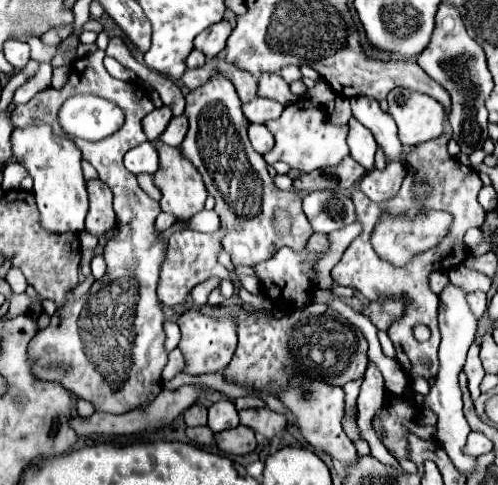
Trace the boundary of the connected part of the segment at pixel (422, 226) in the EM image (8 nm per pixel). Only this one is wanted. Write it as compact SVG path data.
M383 210L381 218L371 234L371 243L380 258L395 266L403 266L403 262L411 260L415 254L439 244L441 238L447 234L449 226L451 226L451 214L447 214L447 212L423 210L417 216L409 218L409 216L397 216L397 214Z

